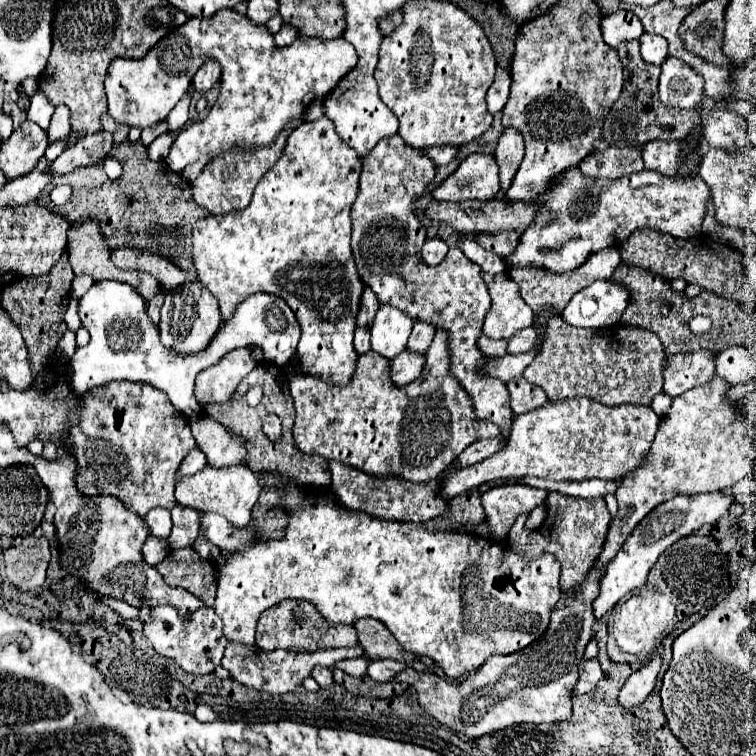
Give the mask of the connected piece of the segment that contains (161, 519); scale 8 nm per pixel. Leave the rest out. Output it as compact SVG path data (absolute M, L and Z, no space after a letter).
M151 509L145 515L145 521L147 521L153 537L159 537L159 539L169 537L169 533L171 533L171 513L167 509Z

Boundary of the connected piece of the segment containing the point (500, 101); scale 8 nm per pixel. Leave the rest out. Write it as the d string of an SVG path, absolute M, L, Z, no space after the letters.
M497 65L497 73L495 73L495 81L487 91L487 107L491 113L497 113L503 109L507 97L509 97L509 85L511 85L511 77L509 71L505 71L501 65Z

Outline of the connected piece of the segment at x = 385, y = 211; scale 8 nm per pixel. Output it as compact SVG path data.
M399 135L377 143L375 149L363 157L361 187L351 209L353 257L363 283L375 291L379 303L397 307L413 321L425 321L447 333L449 373L471 397L475 417L479 421L491 421L507 431L513 417L509 389L503 381L485 375L487 355L477 347L491 305L481 267L469 261L461 249L449 251L437 267L429 267L421 261L425 227L415 215L415 199L433 177L433 161L405 145Z

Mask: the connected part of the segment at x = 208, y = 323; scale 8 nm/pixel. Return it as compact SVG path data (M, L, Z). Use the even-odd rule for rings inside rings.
M197 281L197 283L185 283L181 289L167 291L165 303L161 309L161 321L159 321L159 335L163 347L177 355L197 355L209 347L213 337L217 335L221 327L221 315L217 299Z

